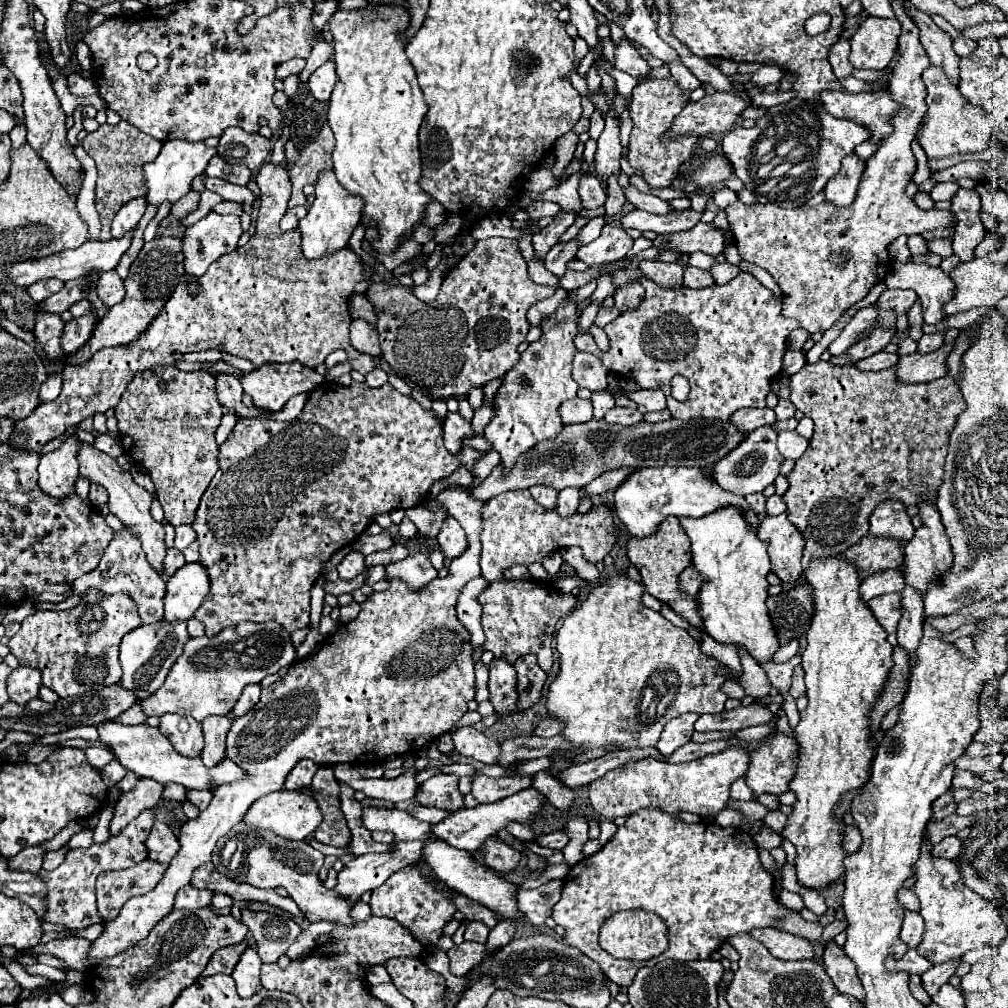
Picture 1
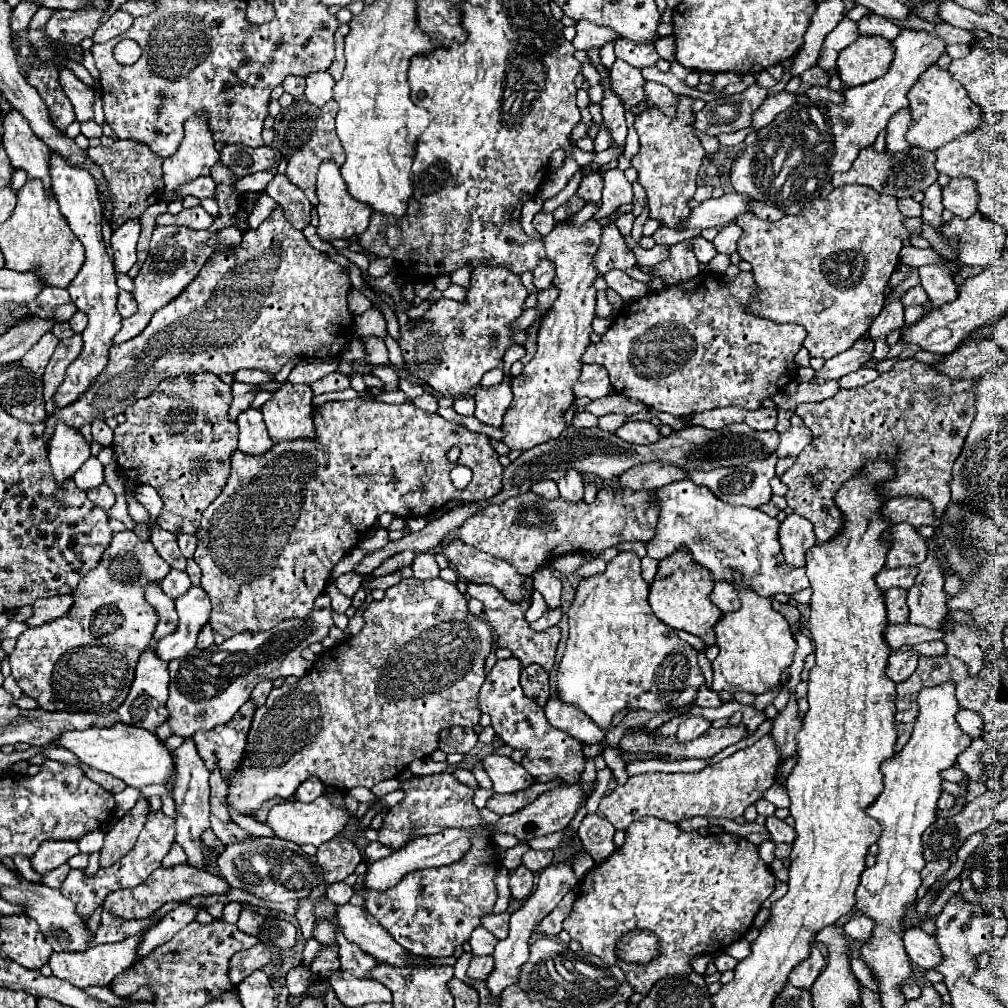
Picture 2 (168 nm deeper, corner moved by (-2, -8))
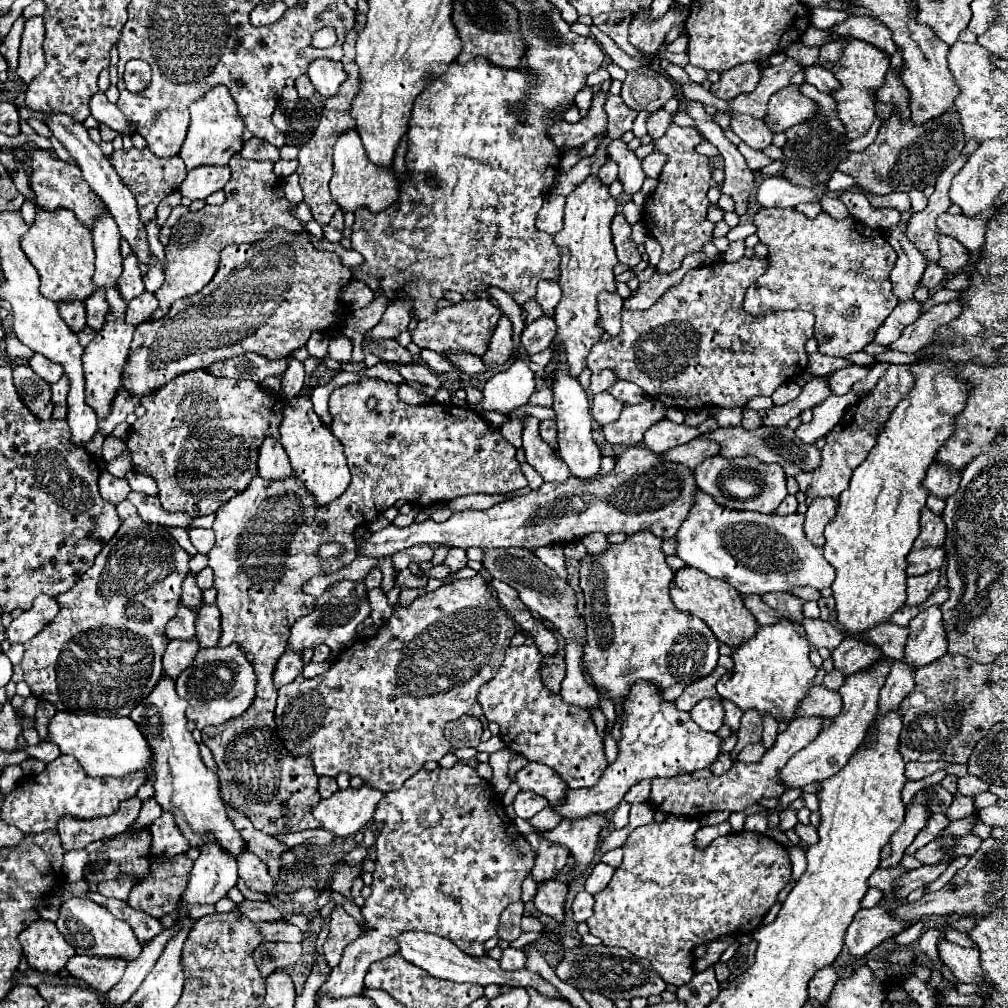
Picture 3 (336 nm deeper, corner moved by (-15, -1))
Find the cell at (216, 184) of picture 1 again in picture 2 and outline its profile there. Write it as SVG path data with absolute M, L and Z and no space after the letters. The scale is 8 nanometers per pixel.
M199 178L193 180L191 184L183 184L183 188L179 188L179 192L183 192L183 196L193 194L197 198L215 198L215 182L213 178Z

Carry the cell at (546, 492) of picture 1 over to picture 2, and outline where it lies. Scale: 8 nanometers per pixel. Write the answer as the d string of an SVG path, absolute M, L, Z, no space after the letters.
M543 480L539 484L533 484L531 492L535 492L537 496L543 496L545 500L555 500L559 498L559 490L557 490L557 484L553 480Z

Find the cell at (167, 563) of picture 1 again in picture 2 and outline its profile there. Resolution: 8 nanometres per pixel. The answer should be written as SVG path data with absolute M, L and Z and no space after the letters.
M171 568L171 572L161 580L161 588L163 592L169 596L169 598L177 598L181 596L183 592L187 592L187 588L191 588L191 580L187 576L187 572L181 572L181 570L175 570Z

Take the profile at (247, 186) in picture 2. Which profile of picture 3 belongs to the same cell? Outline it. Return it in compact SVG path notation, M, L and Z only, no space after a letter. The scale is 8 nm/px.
M292 159L292 161L278 161L278 163L274 165L274 171L276 171L278 177L288 177L288 175L292 175L292 173L296 171L298 163L298 159Z

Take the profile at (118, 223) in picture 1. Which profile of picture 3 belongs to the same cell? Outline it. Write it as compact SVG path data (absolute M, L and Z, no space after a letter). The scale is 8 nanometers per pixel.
M136 255L126 257L122 275L118 277L118 291L120 291L120 297L124 301L132 301L134 297L138 297L138 295L144 293L144 283L142 283L142 275L138 271Z

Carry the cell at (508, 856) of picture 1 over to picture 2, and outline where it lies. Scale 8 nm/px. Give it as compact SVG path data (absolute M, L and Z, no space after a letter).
M523 864L515 870L509 872L509 886L511 886L511 894L513 898L527 898L533 890L533 872L529 872Z

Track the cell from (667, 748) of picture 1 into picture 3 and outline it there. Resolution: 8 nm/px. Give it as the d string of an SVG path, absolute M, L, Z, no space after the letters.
M702 699L700 703L696 703L696 707L690 711L690 715L702 729L714 733L722 727L722 719L724 719L722 701L720 699Z

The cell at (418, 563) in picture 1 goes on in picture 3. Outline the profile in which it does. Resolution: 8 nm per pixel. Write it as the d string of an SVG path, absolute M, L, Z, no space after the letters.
M452 547L450 553L448 553L448 557L446 557L446 561L444 561L444 565L448 565L452 569L452 573L458 571L458 569L462 569L462 567L466 567L466 563L468 563L466 551L458 549L458 547Z

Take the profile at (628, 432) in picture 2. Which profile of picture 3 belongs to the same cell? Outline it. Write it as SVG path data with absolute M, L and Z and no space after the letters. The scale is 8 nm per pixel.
M664 419L664 421L660 421L660 425L652 425L652 429L648 429L648 433L644 435L644 445L648 449L652 449L654 453L664 453L664 451L684 445L696 437L700 437L700 431L696 427L676 425L672 421Z

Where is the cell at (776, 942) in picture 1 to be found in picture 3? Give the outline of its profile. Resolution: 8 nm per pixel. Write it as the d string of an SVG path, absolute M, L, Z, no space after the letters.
M830 965L828 969L820 969L820 973L816 973L816 977L810 981L808 985L808 993L814 1001L820 1001L820 1003L826 1003L830 997L832 997L832 991L834 991L834 985L838 981L838 975L836 975L836 969Z

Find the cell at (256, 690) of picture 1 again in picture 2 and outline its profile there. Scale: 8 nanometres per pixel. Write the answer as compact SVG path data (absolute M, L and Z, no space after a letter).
M267 680L267 682L263 682L263 684L257 684L257 686L253 688L251 702L253 702L255 706L261 706L261 704L265 704L265 700L267 700L267 696L269 696L271 688L273 688L273 682L271 682L271 680Z

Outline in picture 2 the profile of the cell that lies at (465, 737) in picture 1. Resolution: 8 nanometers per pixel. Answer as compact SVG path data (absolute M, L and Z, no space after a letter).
M489 754L481 760L481 764L493 782L495 792L511 794L511 792L527 788L527 784L533 784L531 774L521 764L513 762L507 756Z

